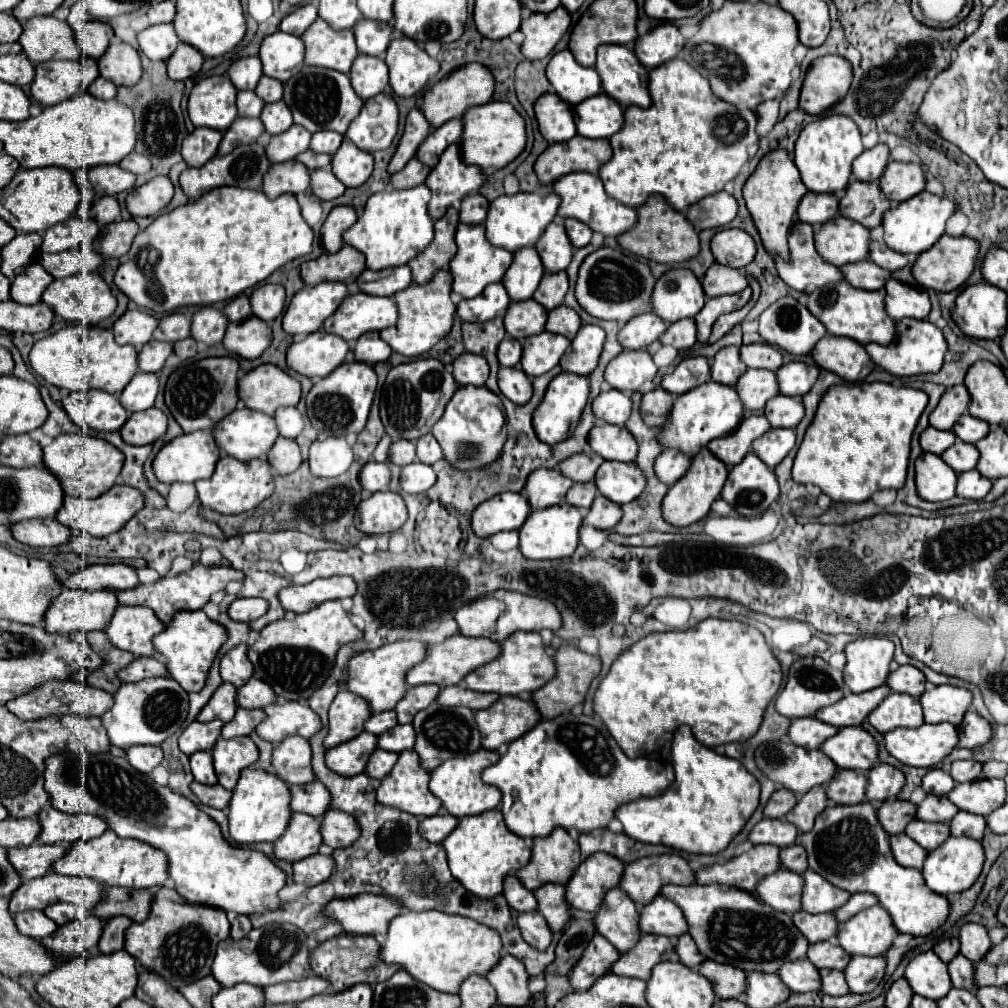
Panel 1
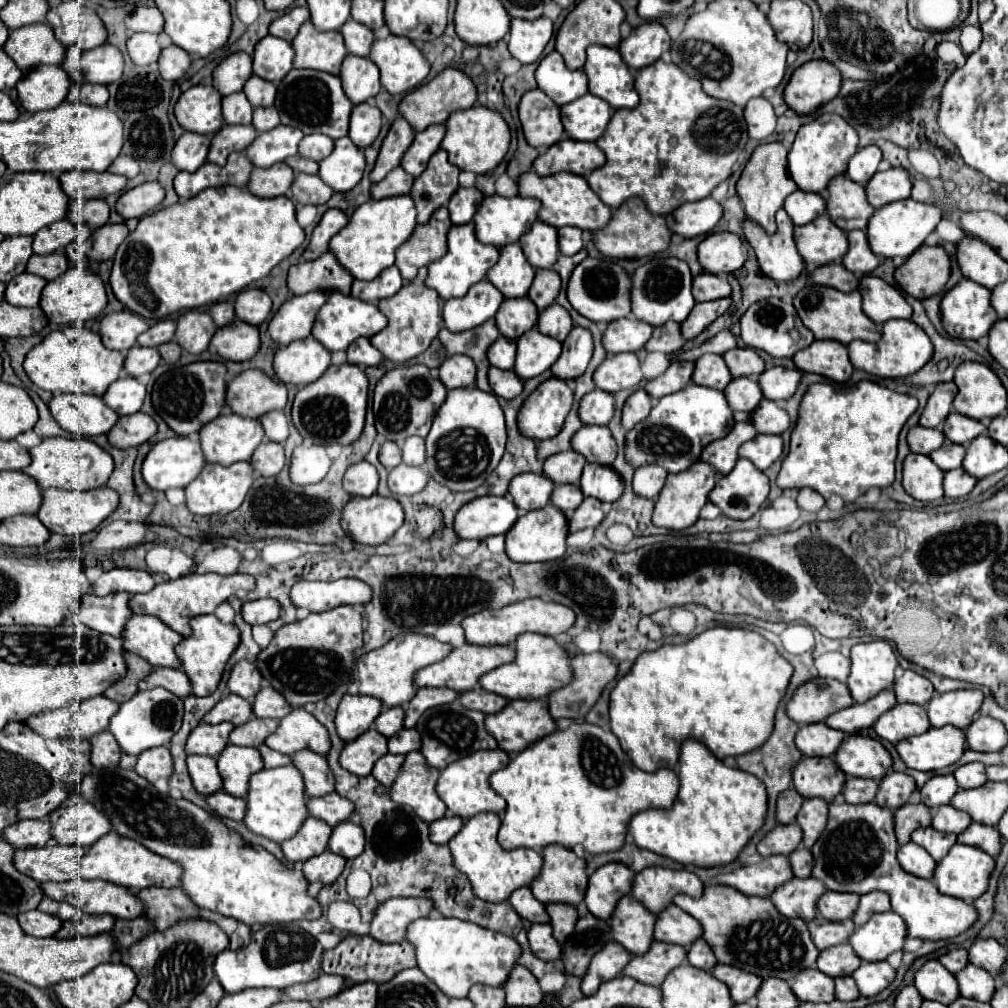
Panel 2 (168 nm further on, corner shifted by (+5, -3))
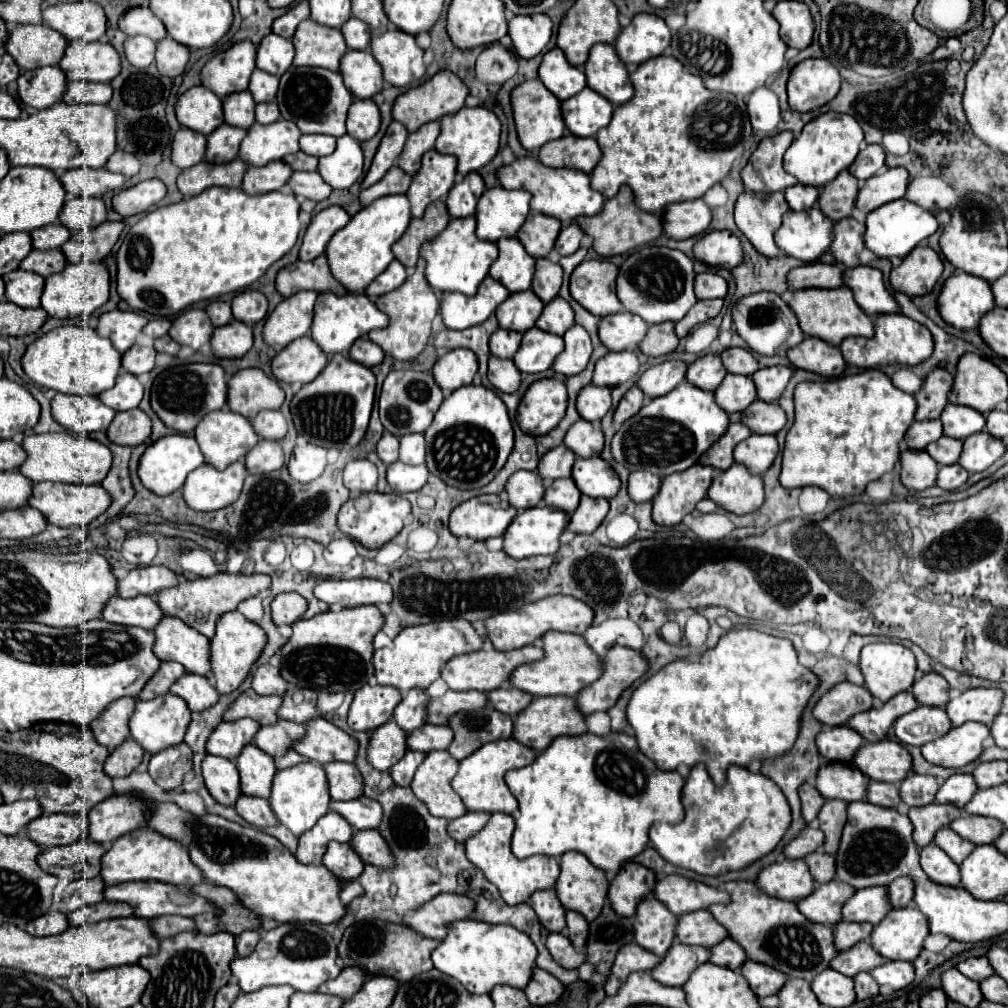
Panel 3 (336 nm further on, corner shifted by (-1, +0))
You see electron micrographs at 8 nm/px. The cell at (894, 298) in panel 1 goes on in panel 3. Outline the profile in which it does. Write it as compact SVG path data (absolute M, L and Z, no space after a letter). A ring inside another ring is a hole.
M871 266L847 268L843 272L845 284L855 292L855 302L867 312L867 316L879 314L895 314L899 312L899 304L895 304L893 292L887 290L883 282L883 274Z

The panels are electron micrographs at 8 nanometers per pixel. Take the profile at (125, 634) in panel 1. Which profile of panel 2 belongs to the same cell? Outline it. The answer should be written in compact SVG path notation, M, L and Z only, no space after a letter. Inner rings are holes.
M133 615L125 627L123 639L129 653L147 659L155 667L181 667L175 647L183 641L183 635L169 629L157 617Z

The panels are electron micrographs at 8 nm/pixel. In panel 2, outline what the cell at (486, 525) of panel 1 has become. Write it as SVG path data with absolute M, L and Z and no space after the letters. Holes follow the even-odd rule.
M485 495L465 503L453 521L459 539L477 539L507 533L517 521L517 507L507 497Z

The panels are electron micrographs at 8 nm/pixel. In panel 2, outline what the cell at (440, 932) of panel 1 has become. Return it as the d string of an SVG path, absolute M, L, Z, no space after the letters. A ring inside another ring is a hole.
M439 915L413 921L407 929L407 939L417 949L417 967L449 997L467 997L469 989L477 983L491 987L505 985L511 969L521 957L521 945L513 937Z

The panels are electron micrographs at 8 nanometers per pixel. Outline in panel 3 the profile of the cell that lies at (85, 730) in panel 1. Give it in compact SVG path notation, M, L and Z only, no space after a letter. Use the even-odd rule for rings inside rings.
M129 738L119 748L109 752L109 756L105 760L105 772L111 778L115 778L115 776L129 776L139 766L141 758L143 758L141 746Z

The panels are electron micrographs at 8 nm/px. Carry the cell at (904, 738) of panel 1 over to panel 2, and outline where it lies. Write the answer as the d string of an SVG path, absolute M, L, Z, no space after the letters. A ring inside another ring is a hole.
M945 725L941 729L931 727L929 733L897 743L897 751L905 765L919 771L949 767L961 759L965 749L965 731L953 725Z

